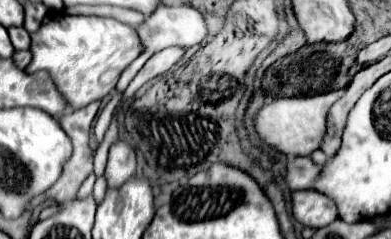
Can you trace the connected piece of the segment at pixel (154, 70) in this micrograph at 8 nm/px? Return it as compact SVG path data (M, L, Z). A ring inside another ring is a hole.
M171 47L171 49L165 49L165 51L155 53L155 55L143 65L143 69L141 69L141 71L137 73L137 77L131 81L131 85L127 87L125 99L131 99L131 97L135 95L135 91L137 91L141 85L145 85L147 81L151 81L151 79L167 73L169 69L173 69L173 67L181 61L183 53L185 53L185 51L179 49L179 47Z

